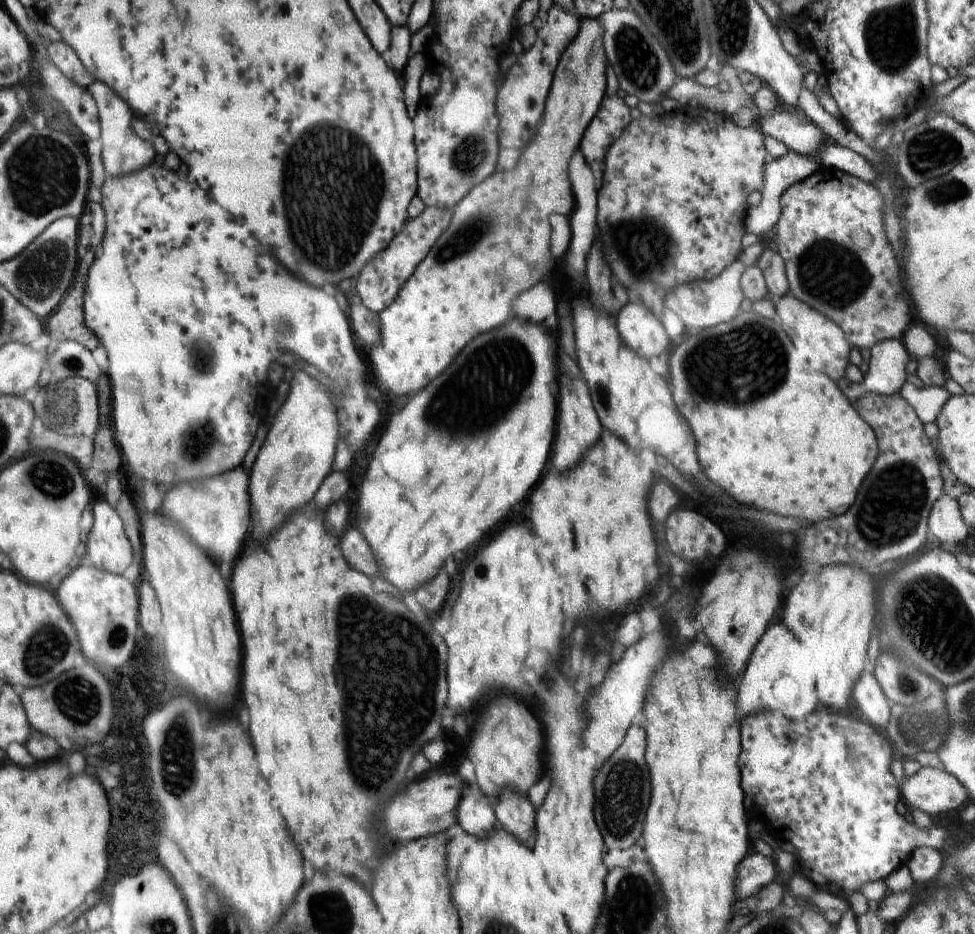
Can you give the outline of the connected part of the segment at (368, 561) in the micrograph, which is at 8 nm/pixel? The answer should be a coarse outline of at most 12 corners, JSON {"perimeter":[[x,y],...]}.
{"perimeter":[[350,528],[340,550],[354,570],[378,578],[370,546]]}

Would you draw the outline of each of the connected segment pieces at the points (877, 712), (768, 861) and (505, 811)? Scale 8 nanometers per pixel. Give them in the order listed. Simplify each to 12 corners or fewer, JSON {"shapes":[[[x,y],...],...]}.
{"shapes":[[[864,670],[852,690],[864,720],[884,732],[890,702],[876,678]],[[748,854],[740,866],[738,898],[775,880],[776,858]],[[504,792],[494,810],[499,826],[522,842],[534,830],[534,806]]]}

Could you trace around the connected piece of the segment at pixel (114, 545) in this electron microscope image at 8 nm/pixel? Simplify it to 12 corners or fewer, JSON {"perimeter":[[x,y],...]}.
{"perimeter":[[94,503],[85,548],[91,562],[123,575],[134,554],[123,520]]}

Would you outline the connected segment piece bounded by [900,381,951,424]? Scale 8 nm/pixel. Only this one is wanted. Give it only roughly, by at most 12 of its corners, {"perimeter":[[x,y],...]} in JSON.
{"perimeter":[[906,381],[901,396],[923,423],[936,422],[950,394]]}

